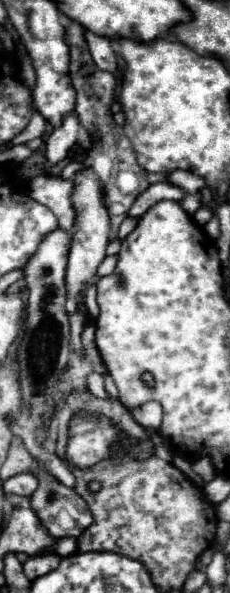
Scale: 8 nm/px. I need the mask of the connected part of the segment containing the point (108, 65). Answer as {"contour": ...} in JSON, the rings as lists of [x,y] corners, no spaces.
{"contour":[[[86,32],[86,40],[88,40],[90,54],[92,54],[96,66],[106,72],[116,72],[118,64],[116,64],[116,54],[112,48],[112,42],[108,38],[102,38],[92,32]]]}

